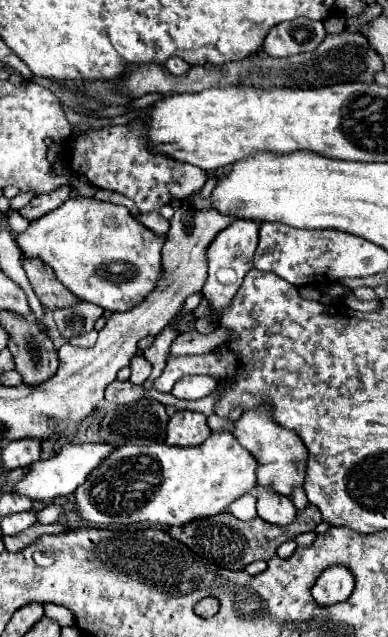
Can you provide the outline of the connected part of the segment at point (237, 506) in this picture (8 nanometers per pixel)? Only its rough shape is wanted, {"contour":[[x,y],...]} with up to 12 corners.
{"contour":[[244,494],[230,504],[240,520],[256,518],[254,494]]}

